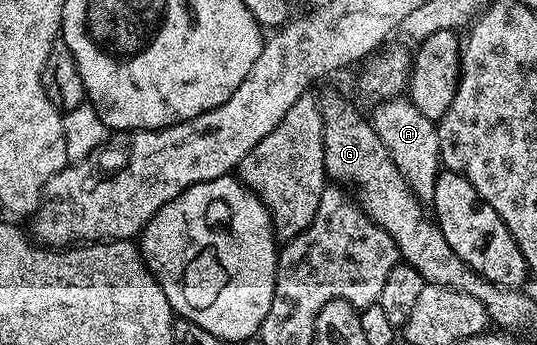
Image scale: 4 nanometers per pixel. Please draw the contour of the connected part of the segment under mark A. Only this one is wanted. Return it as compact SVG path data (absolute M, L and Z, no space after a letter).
M404 96L376 102L372 109L373 130L379 135L379 139L383 139L383 147L387 147L387 151L395 165L399 167L403 179L407 179L409 189L422 203L432 202L437 175L443 169L435 122L427 119L427 115L423 115L423 111L419 111L419 107L415 107L413 102Z

